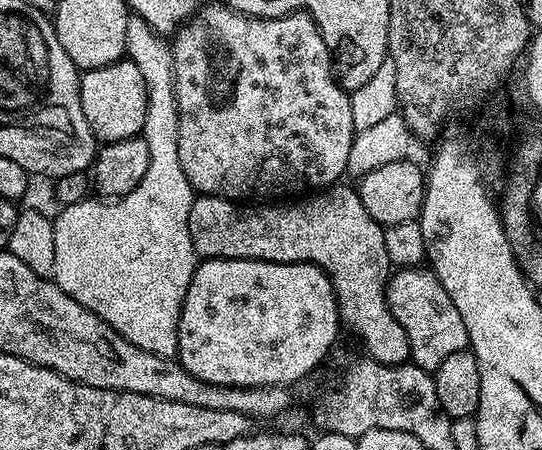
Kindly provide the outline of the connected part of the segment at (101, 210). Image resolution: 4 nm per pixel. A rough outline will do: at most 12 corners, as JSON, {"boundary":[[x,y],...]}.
{"boundary":[[128,18],[142,188],[53,217],[52,279],[173,359],[198,265],[170,44]]}

